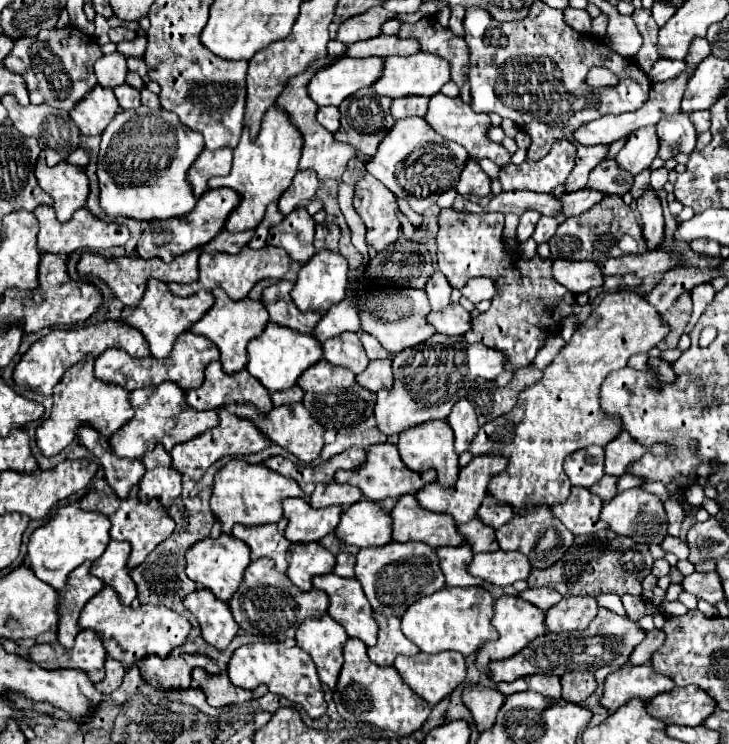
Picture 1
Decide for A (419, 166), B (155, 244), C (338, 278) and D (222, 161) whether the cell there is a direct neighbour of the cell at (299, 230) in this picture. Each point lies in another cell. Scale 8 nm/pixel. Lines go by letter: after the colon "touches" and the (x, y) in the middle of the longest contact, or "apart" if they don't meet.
A: apart
B: apart
C: touches (310, 258)
D: apart

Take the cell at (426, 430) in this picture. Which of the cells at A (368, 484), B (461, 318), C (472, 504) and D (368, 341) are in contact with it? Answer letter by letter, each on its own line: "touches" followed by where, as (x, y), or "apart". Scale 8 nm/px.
A: touches (413, 469)
B: apart
C: touches (453, 485)
D: apart

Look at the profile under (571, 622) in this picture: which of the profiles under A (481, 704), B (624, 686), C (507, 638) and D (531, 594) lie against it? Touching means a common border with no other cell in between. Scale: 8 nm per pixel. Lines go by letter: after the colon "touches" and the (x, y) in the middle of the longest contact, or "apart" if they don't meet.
A: apart
B: apart
C: touches (544, 621)
D: touches (553, 605)

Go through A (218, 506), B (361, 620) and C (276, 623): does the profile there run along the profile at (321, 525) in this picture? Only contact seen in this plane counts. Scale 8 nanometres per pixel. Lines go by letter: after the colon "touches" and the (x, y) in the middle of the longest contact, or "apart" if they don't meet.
A: touches (285, 499)
B: apart
C: apart

